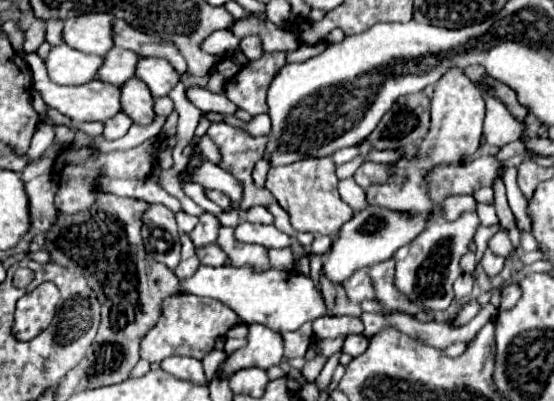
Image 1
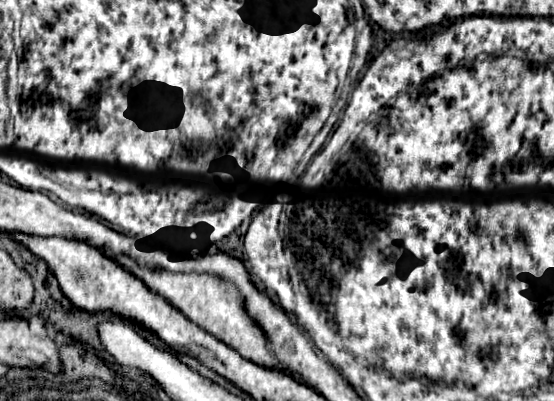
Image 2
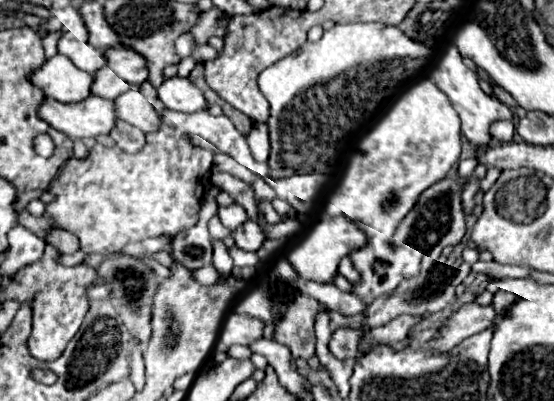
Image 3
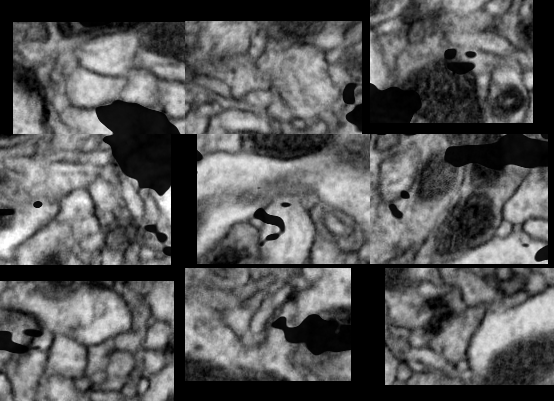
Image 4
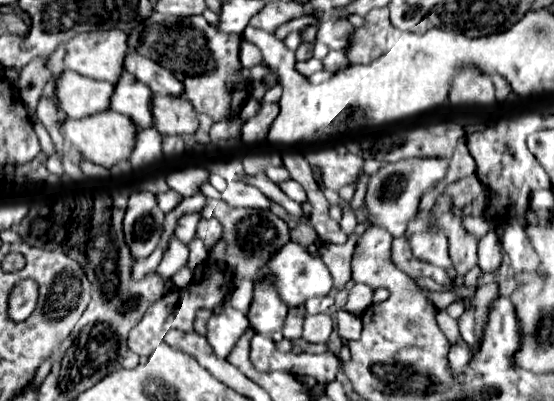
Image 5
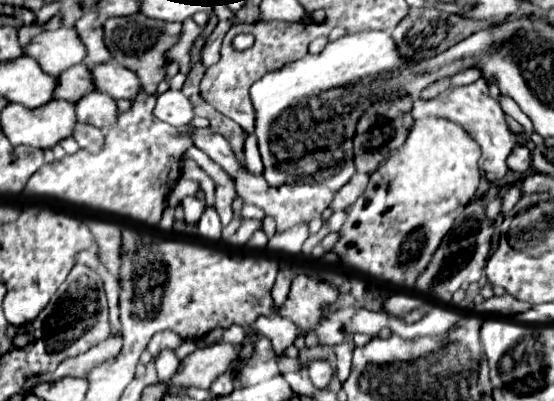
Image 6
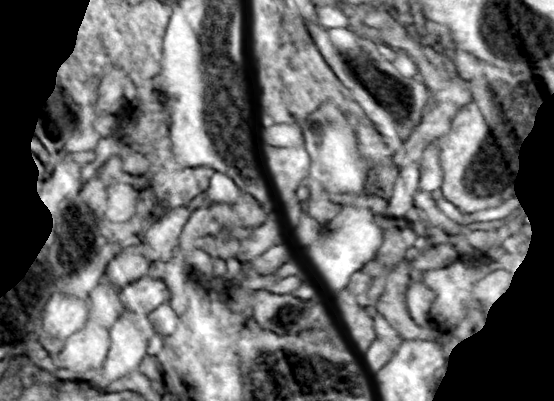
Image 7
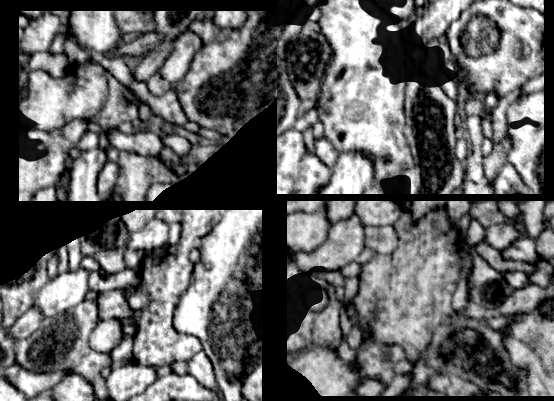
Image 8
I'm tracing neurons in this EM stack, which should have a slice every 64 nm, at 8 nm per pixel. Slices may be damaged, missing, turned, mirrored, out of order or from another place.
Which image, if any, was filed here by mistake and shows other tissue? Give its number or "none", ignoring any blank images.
2

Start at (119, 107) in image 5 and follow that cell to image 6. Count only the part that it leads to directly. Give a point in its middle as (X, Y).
(75, 83)

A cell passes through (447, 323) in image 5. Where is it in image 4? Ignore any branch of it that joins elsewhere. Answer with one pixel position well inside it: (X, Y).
(236, 318)

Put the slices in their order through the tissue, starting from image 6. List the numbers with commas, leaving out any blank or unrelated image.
6, 3, 8, 7, 1, 4, 5

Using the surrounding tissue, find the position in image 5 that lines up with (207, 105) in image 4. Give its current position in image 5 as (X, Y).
(199, 195)

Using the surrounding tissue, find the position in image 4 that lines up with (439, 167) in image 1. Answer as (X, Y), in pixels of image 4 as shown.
(56, 165)

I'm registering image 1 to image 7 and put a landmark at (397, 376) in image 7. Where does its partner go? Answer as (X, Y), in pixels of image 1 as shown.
(170, 393)

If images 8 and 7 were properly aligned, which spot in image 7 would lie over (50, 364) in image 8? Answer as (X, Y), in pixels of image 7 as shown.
(85, 263)

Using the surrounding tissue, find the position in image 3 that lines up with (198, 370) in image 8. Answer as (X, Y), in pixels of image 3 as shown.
(257, 135)

